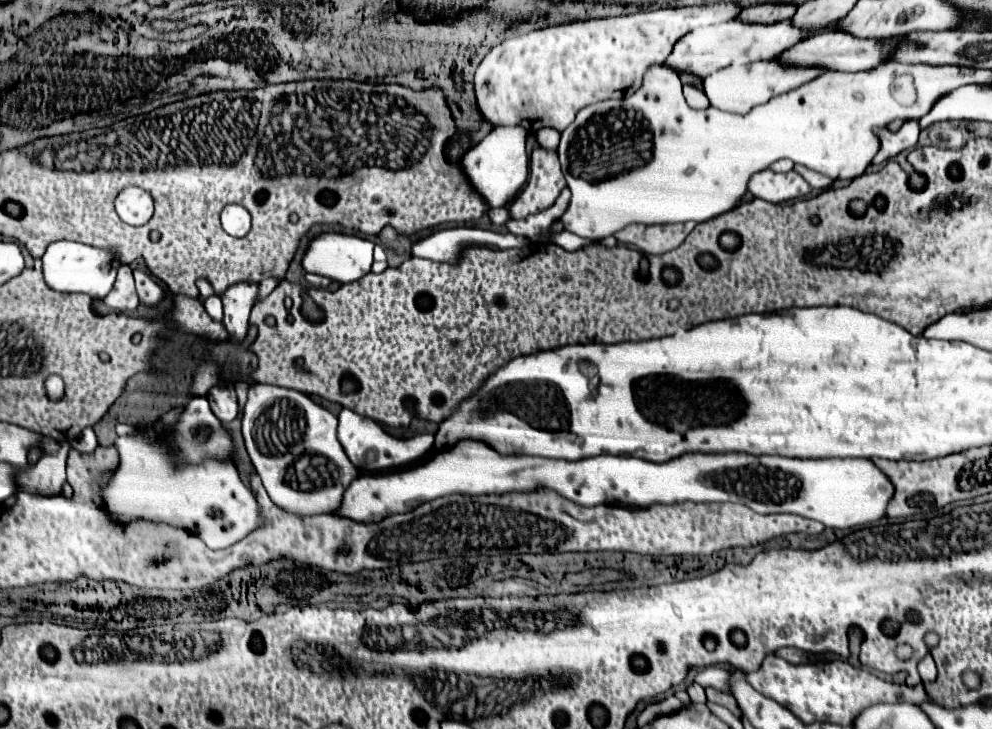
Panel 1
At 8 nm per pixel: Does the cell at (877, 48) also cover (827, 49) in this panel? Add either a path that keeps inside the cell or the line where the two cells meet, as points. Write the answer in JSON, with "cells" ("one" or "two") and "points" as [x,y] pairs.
{"cells":"one","points":[[845,46]]}

